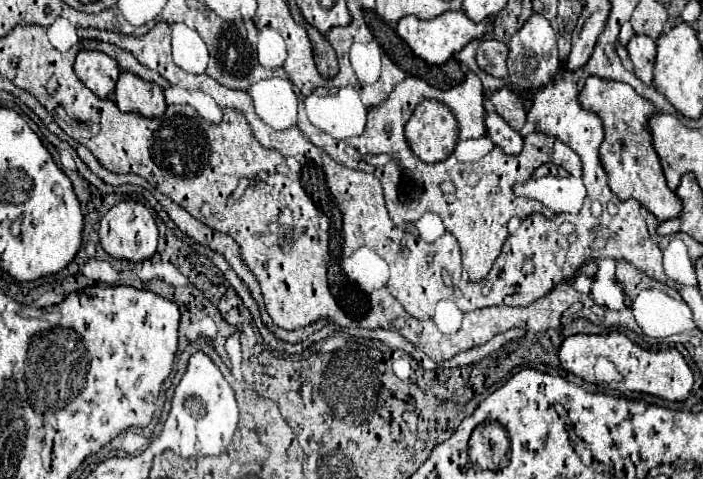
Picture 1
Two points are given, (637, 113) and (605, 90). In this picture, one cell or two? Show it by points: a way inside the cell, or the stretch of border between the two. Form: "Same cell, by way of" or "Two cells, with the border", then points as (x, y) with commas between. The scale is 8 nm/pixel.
Same cell, by way of (621, 103)

